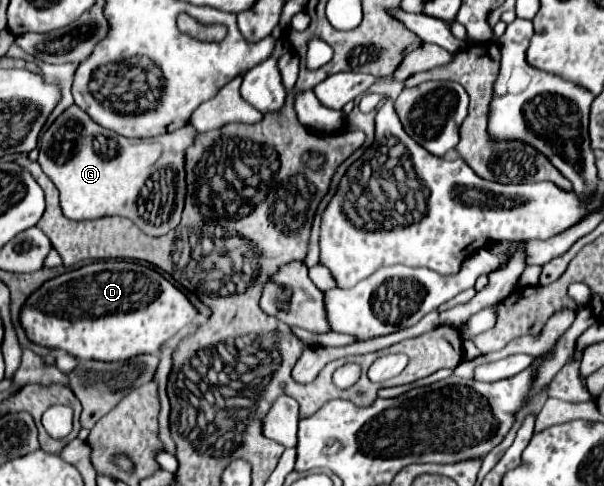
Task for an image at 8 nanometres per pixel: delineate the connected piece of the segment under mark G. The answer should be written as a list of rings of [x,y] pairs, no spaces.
[[[71,105],[43,133],[39,143],[39,165],[59,189],[61,207],[67,217],[81,221],[99,219],[105,215],[121,215],[141,227],[145,219],[141,219],[137,213],[137,199],[147,177],[155,171],[157,159],[161,159],[159,163],[179,165],[179,173],[183,173],[183,151],[193,143],[193,135],[193,125],[185,125],[173,133],[161,135],[165,149],[159,157],[149,139],[121,137],[91,121],[89,115],[77,105]]]

